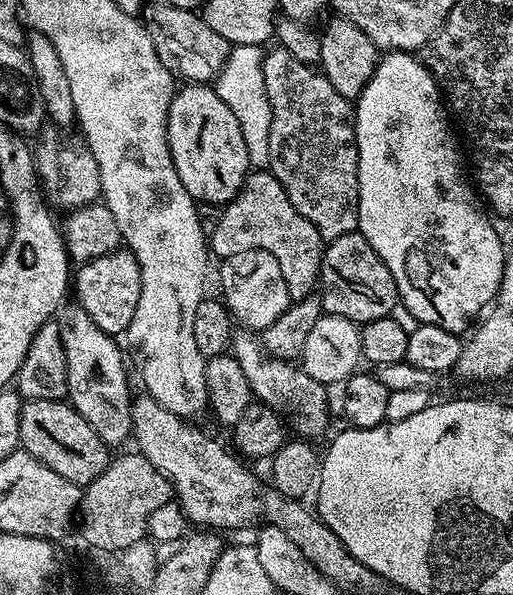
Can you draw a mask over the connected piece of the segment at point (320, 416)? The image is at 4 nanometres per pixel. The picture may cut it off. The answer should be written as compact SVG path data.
M249 330L235 331L228 348L244 370L253 395L273 412L285 417L289 427L293 431L294 428L298 431L295 433L299 437L315 438L314 436L325 434L326 423L330 420L330 400L326 397L327 385L316 382L316 378L309 376L297 363L273 359L262 347L261 339Z

